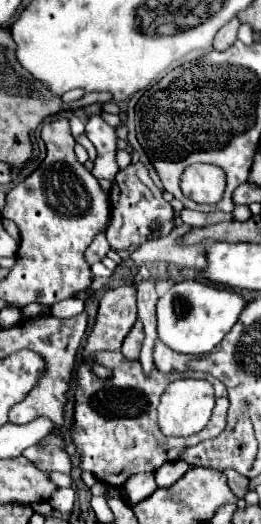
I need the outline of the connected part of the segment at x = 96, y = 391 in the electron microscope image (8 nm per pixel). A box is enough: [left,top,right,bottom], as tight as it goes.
[71,352,229,488]

